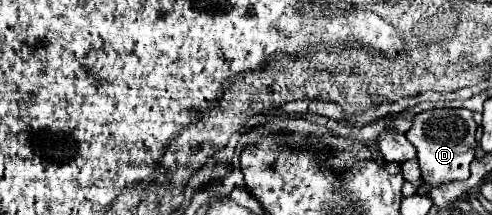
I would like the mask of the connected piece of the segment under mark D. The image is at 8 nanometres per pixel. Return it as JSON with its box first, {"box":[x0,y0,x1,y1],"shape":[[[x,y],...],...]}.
{"box":[406,109,476,195],"shape":[[[430,109],[418,113],[406,131],[406,139],[418,151],[416,157],[422,171],[420,193],[426,195],[426,189],[466,181],[470,177],[470,163],[476,149],[476,121],[468,109]]]}

